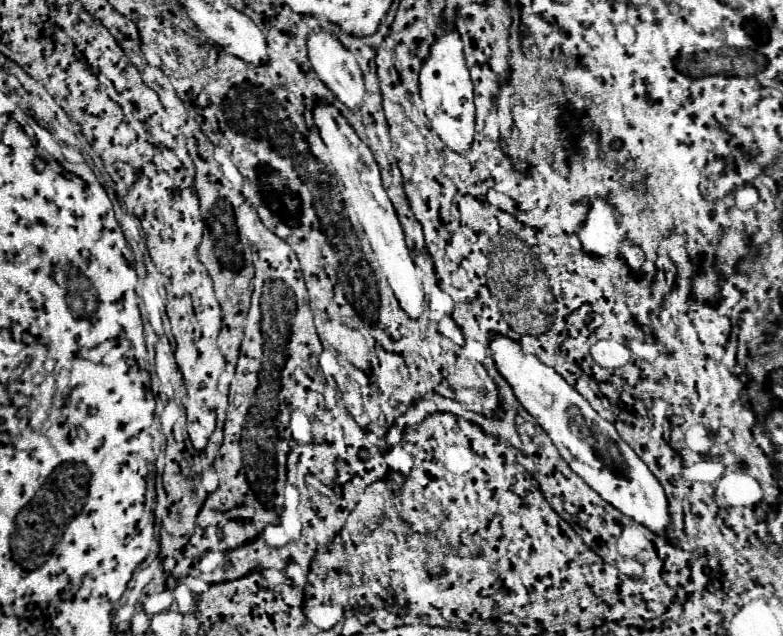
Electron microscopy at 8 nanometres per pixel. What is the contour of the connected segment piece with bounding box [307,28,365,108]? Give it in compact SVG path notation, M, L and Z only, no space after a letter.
M313 30L307 38L307 50L309 50L309 62L313 74L345 104L345 106L355 106L363 100L365 96L365 86L363 86L363 72L355 62L353 52L343 48L339 40L329 32L329 30Z

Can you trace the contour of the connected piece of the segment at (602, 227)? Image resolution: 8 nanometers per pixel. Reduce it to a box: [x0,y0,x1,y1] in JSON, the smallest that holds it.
[577,202,639,268]

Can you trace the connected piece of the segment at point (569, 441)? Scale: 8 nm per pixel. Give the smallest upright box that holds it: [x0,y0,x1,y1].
[493,334,669,532]

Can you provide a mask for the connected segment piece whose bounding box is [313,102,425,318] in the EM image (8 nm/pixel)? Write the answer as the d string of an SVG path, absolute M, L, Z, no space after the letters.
M319 102L313 108L313 122L315 122L315 126L321 134L323 146L327 150L327 164L341 180L347 202L357 210L357 216L365 228L365 232L371 238L373 250L377 254L381 268L387 274L387 280L395 292L395 298L399 300L399 304L407 316L417 318L423 310L423 304L425 304L423 302L423 286L421 286L421 280L417 276L413 256L409 254L409 250L405 246L403 226L401 226L397 212L395 212L395 208L393 208L393 204L391 204L391 200L389 200L389 196L381 184L379 166L371 154L371 150L357 138L357 134L347 124L347 120L331 104Z

